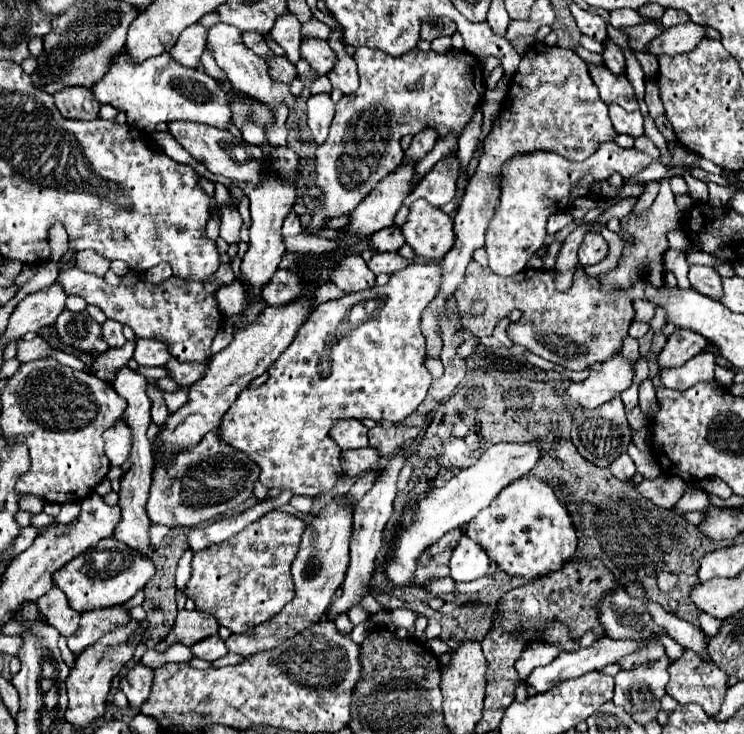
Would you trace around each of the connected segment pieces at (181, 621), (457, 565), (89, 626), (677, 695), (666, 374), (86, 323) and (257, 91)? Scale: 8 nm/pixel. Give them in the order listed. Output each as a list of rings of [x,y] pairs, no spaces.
[[[180,610],[174,628],[160,644],[156,644],[156,650],[164,652],[172,644],[192,646],[208,636],[214,636],[218,632],[218,628],[220,626],[212,614],[198,612],[198,610]]]
[[[464,534],[456,542],[456,548],[452,550],[448,566],[450,566],[450,578],[454,582],[470,582],[488,574],[490,560],[486,552],[480,548],[480,544],[476,544]]]
[[[124,606],[90,610],[80,614],[80,628],[68,638],[68,648],[72,652],[80,652],[92,644],[96,644],[104,634],[112,632],[112,628],[120,628],[128,624],[130,610]]]
[[[684,652],[678,660],[674,660],[668,668],[670,672],[670,682],[666,686],[666,692],[680,704],[700,704],[706,714],[716,716],[720,712],[720,706],[724,702],[726,690],[728,690],[728,674],[718,668],[712,662],[702,660],[702,656],[696,656],[696,652]]]
[[[700,352],[698,356],[694,356],[690,362],[682,364],[680,368],[660,370],[660,382],[666,388],[688,390],[698,382],[714,380],[714,366],[716,366],[714,352]]]
[[[64,310],[58,320],[56,320],[56,330],[60,340],[64,340],[64,344],[76,348],[76,350],[84,350],[84,352],[106,352],[108,344],[102,338],[102,328],[98,326],[96,320],[90,318],[90,314],[84,312],[68,312]]]
[[[222,22],[212,26],[208,32],[208,44],[206,46],[214,52],[216,64],[224,70],[226,78],[232,82],[232,86],[238,92],[252,96],[252,100],[260,100],[268,108],[276,110],[280,104],[286,104],[290,108],[290,112],[294,112],[296,96],[290,94],[288,84],[276,84],[276,80],[272,80],[272,76],[268,76],[268,66],[264,64],[264,60],[260,60],[260,56],[256,56],[252,50],[248,50],[242,44],[242,34],[238,28],[232,28],[232,26],[222,24]]]

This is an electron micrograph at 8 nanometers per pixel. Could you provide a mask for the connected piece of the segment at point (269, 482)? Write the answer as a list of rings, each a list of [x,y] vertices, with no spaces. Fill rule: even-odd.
[[[412,262],[408,264],[404,270],[394,272],[390,276],[390,282],[386,286],[374,286],[370,290],[364,292],[354,292],[354,294],[346,294],[340,300],[332,300],[332,302],[324,302],[320,304],[310,318],[302,324],[302,328],[298,330],[294,342],[288,346],[288,350],[284,352],[284,356],[280,356],[280,360],[276,360],[276,364],[272,364],[270,378],[268,382],[264,382],[260,388],[246,388],[244,392],[240,392],[238,400],[230,406],[230,410],[224,414],[222,424],[220,424],[220,436],[224,442],[232,444],[234,448],[246,452],[258,466],[260,466],[260,482],[266,488],[280,488],[280,490],[292,490],[294,494],[300,496],[320,496],[328,490],[332,490],[332,486],[338,482],[338,478],[342,478],[342,468],[340,468],[340,446],[330,438],[330,428],[334,426],[336,420],[344,420],[344,418],[354,418],[354,420],[388,420],[388,422],[402,422],[406,416],[410,416],[426,398],[426,392],[430,388],[432,376],[426,370],[426,344],[424,344],[424,336],[420,332],[420,312],[428,306],[428,300],[432,300],[432,296],[436,296],[440,288],[440,264],[438,262]],[[354,308],[364,308],[360,314],[362,316],[354,316]],[[346,324],[354,324],[352,328],[344,330]]]

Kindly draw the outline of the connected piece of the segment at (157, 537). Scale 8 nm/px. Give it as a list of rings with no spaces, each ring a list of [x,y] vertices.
[[[152,524],[149,530],[149,536],[150,536],[152,545],[155,548],[158,548],[169,531],[170,529],[164,525]]]

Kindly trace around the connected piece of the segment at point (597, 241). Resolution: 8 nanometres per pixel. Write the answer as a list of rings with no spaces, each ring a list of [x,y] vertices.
[[[586,234],[584,244],[580,246],[580,264],[582,266],[590,266],[590,264],[598,264],[600,260],[604,260],[608,254],[608,244],[600,234]]]

